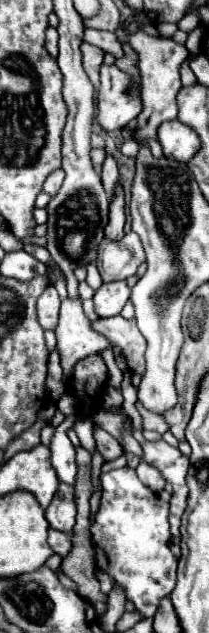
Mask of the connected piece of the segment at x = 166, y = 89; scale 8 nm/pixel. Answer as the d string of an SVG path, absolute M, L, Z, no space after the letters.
M121 26L116 30L116 35L121 42L128 42L139 58L139 70L141 74L141 99L142 112L138 116L138 128L136 128L136 140L157 137L157 128L164 120L174 120L178 114L176 106L176 94L182 88L180 82L180 64L188 58L186 46L174 42L172 38L152 38L141 31L126 34Z

